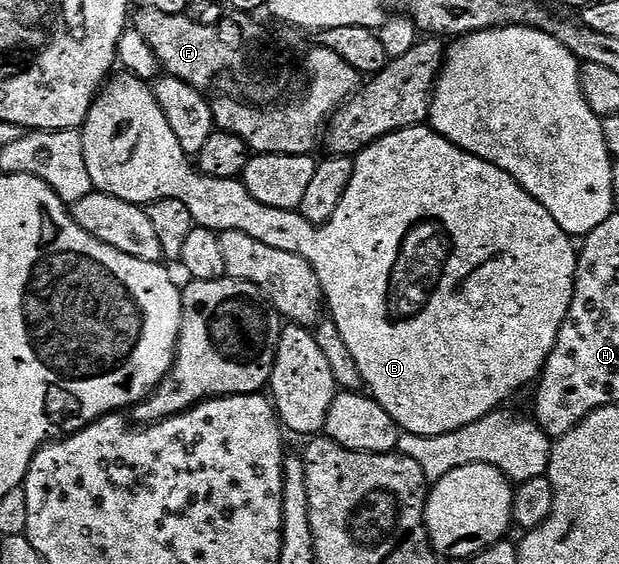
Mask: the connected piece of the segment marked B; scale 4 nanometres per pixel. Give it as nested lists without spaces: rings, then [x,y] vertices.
[[[114,74],[102,86],[97,98],[93,100],[89,116],[81,131],[83,157],[87,157],[87,173],[91,173],[94,188],[111,197],[119,197],[123,201],[138,205],[148,205],[160,199],[183,201],[183,205],[187,205],[187,210],[191,212],[196,226],[206,227],[208,231],[218,233],[223,231],[247,233],[247,237],[255,237],[255,241],[263,241],[263,245],[271,245],[271,249],[283,249],[287,253],[303,256],[319,277],[321,292],[325,294],[324,306],[334,325],[338,327],[343,341],[347,343],[348,349],[351,349],[351,357],[359,367],[368,394],[372,395],[379,405],[383,405],[387,413],[391,413],[391,417],[402,432],[426,436],[463,429],[473,422],[479,422],[481,418],[487,417],[502,405],[508,404],[505,402],[516,391],[523,390],[529,382],[532,384],[544,371],[547,357],[551,357],[551,349],[555,349],[559,329],[563,329],[563,321],[571,309],[578,254],[571,249],[571,236],[557,224],[555,217],[551,217],[551,213],[543,209],[543,205],[539,205],[539,201],[535,201],[535,197],[531,197],[531,193],[523,190],[503,169],[459,149],[451,141],[443,138],[438,131],[434,131],[432,126],[408,127],[375,141],[366,151],[359,152],[353,159],[351,185],[347,185],[347,193],[343,193],[339,201],[339,209],[335,209],[331,221],[316,227],[301,216],[300,210],[275,209],[271,205],[263,205],[263,201],[255,201],[255,197],[247,193],[245,184],[240,178],[220,179],[202,175],[191,162],[190,156],[186,155],[179,145],[171,125],[167,125],[167,117],[155,101],[152,86],[146,80],[137,79],[134,75],[120,74]]]

